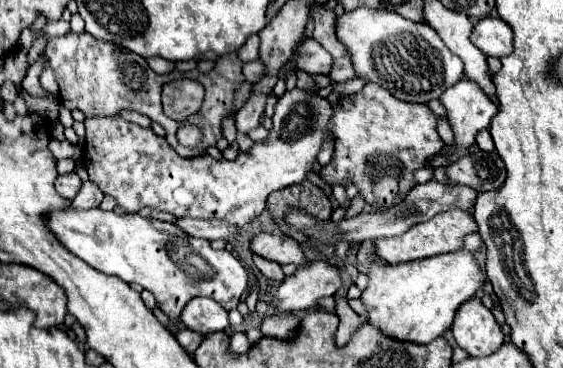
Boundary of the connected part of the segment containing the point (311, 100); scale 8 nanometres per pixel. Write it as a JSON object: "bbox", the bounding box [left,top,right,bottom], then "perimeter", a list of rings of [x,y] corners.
{"bbox":[84,88,334,226],"perimeter":[[[294,88],[288,90],[274,108],[274,126],[270,130],[268,140],[256,142],[254,148],[246,154],[240,152],[238,160],[214,160],[212,156],[198,156],[198,158],[182,158],[178,156],[170,144],[156,136],[150,128],[140,128],[138,124],[126,122],[122,118],[86,118],[86,148],[84,148],[84,166],[88,168],[90,180],[94,180],[104,194],[116,198],[118,206],[126,212],[138,212],[142,206],[150,206],[162,212],[194,218],[224,218],[238,226],[244,226],[258,218],[266,208],[266,198],[270,192],[300,184],[308,178],[318,162],[318,154],[328,140],[334,140],[330,132],[330,118],[334,116],[334,104],[330,104],[324,96],[320,96],[318,88],[302,90]]]}

